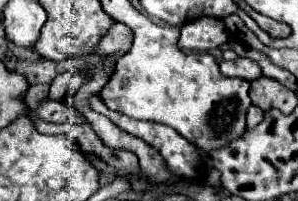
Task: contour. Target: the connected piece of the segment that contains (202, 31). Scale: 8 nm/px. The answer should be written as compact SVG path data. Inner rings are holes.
M203 16L183 26L177 45L185 51L207 51L219 47L221 43L227 43L223 19Z

